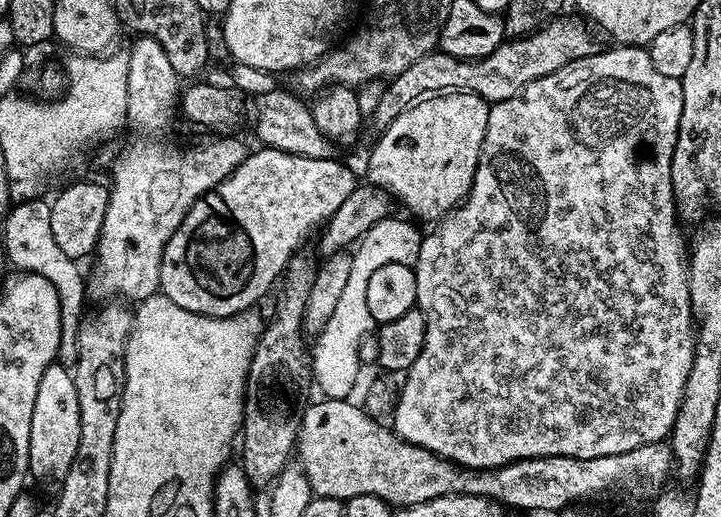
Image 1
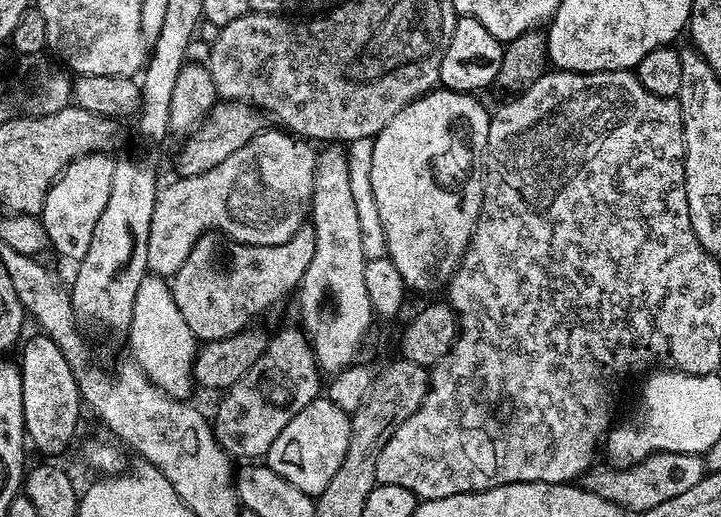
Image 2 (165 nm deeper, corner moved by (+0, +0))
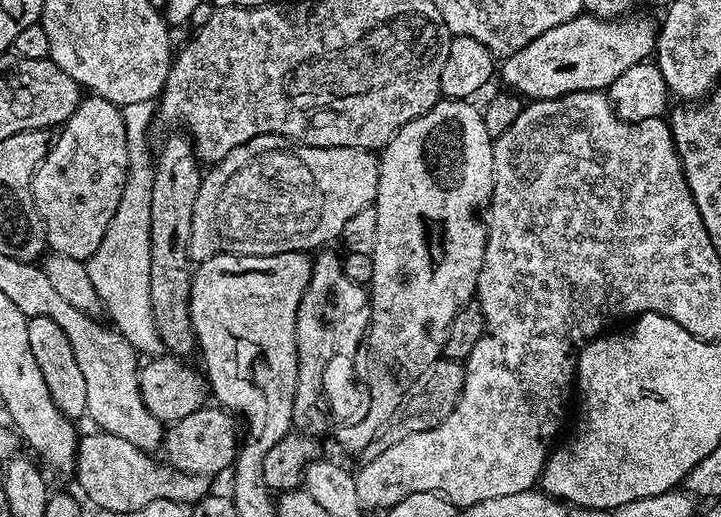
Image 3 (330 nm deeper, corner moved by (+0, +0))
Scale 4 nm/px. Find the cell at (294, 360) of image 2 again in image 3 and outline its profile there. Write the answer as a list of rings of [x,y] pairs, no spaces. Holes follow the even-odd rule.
[[[205,406],[194,410],[194,414],[186,414],[186,418],[175,421],[165,431],[162,452],[165,452],[167,463],[183,472],[193,472],[211,477],[212,472],[227,473],[236,463],[238,451],[238,420],[233,413],[219,406]]]

